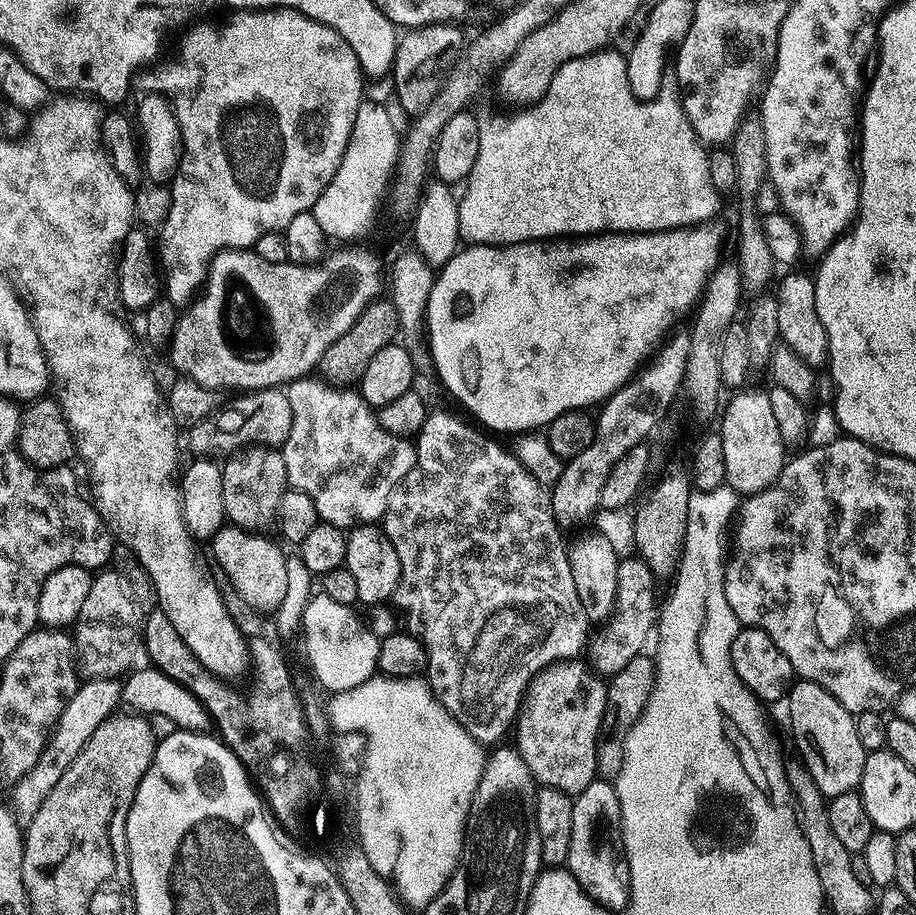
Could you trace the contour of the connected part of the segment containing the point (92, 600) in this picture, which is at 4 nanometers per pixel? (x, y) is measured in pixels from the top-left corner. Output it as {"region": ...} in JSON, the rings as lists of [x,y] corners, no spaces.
{"region":[[[100,570],[93,575],[90,594],[86,594],[86,602],[82,602],[82,610],[74,625],[74,643],[78,655],[78,664],[83,675],[88,678],[98,676],[123,677],[136,664],[134,663],[136,647],[139,649],[142,644],[142,610],[140,612],[140,604],[132,597],[132,592],[128,589],[127,578],[120,572],[108,571]]]}

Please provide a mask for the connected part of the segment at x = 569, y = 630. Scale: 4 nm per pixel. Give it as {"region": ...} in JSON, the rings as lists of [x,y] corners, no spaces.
{"region":[[[429,411],[426,422],[422,424],[422,430],[414,437],[416,445],[414,466],[408,477],[404,479],[404,483],[390,498],[382,527],[390,538],[394,550],[398,550],[400,585],[396,588],[394,600],[395,603],[400,603],[399,611],[402,613],[403,623],[404,620],[408,623],[407,631],[420,640],[425,650],[426,679],[432,695],[480,745],[489,746],[488,744],[495,745],[500,742],[495,740],[502,739],[504,731],[508,727],[509,729],[513,727],[528,691],[528,684],[541,670],[549,668],[557,660],[579,657],[583,648],[585,651],[590,640],[590,631],[588,632],[590,622],[586,618],[586,610],[582,610],[582,598],[578,598],[578,590],[574,586],[574,574],[570,574],[569,549],[566,546],[564,548],[564,540],[560,537],[562,529],[556,523],[549,489],[540,484],[538,478],[531,476],[526,466],[522,466],[522,462],[518,462],[515,451],[508,449],[507,452],[496,441],[499,439],[473,426],[467,419],[464,420],[459,420],[448,412]]]}

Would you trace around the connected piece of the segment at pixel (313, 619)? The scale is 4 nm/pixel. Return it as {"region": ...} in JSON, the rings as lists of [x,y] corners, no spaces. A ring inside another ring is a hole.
{"region":[[[316,594],[309,600],[304,611],[302,632],[304,631],[304,652],[308,655],[308,664],[312,667],[317,682],[322,687],[329,688],[329,693],[332,694],[354,690],[354,686],[362,686],[362,682],[371,680],[378,672],[381,637],[372,633],[372,629],[363,619],[356,617],[356,610],[355,607],[334,602],[326,595]]]}

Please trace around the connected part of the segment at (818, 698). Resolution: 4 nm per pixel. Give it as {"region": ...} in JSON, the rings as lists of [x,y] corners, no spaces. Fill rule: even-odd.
{"region":[[[797,679],[792,687],[788,689],[786,697],[786,705],[788,704],[788,724],[792,727],[792,740],[796,743],[799,759],[804,761],[806,770],[810,770],[810,778],[814,778],[814,782],[818,786],[818,790],[822,790],[822,794],[829,798],[837,796],[838,794],[846,794],[847,792],[855,792],[859,789],[860,779],[862,778],[862,770],[864,769],[865,751],[862,742],[858,742],[858,733],[855,732],[856,718],[853,713],[846,710],[846,706],[842,706],[842,702],[838,702],[838,698],[834,698],[834,694],[830,694],[822,686],[818,686],[809,680]]]}

